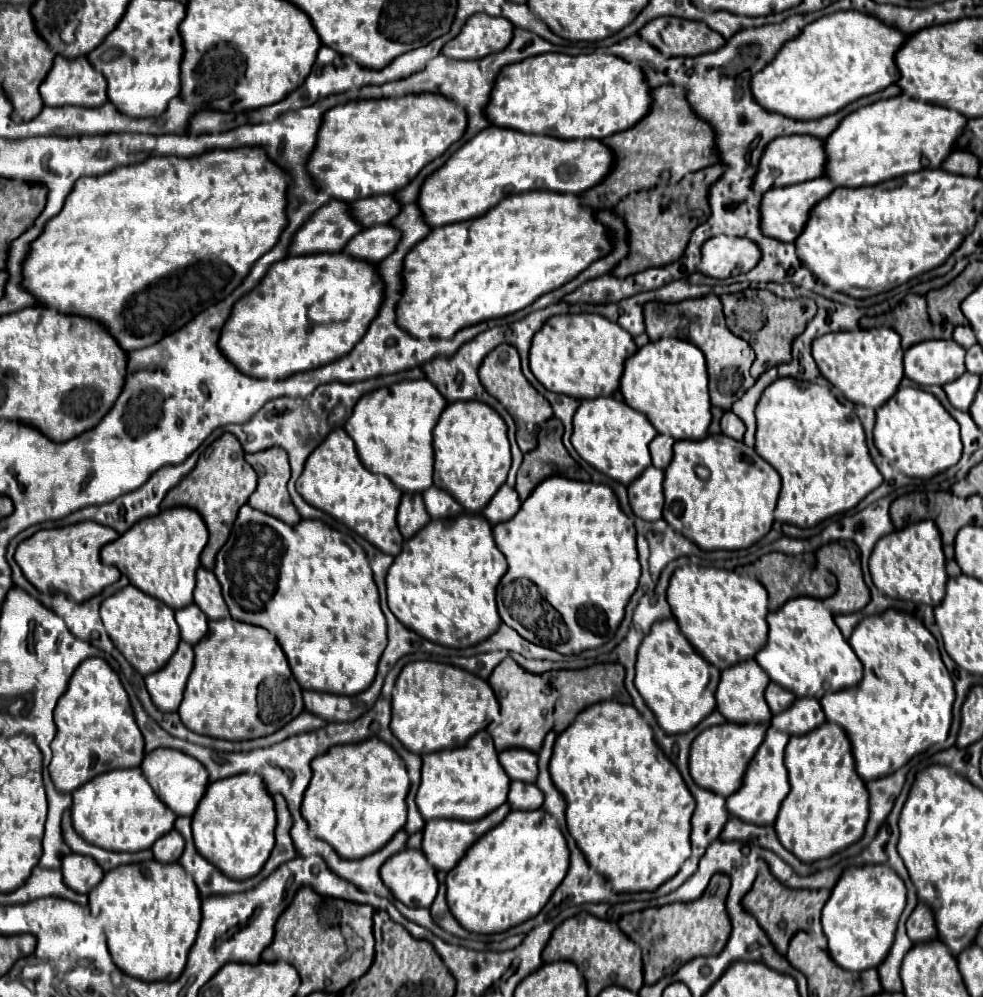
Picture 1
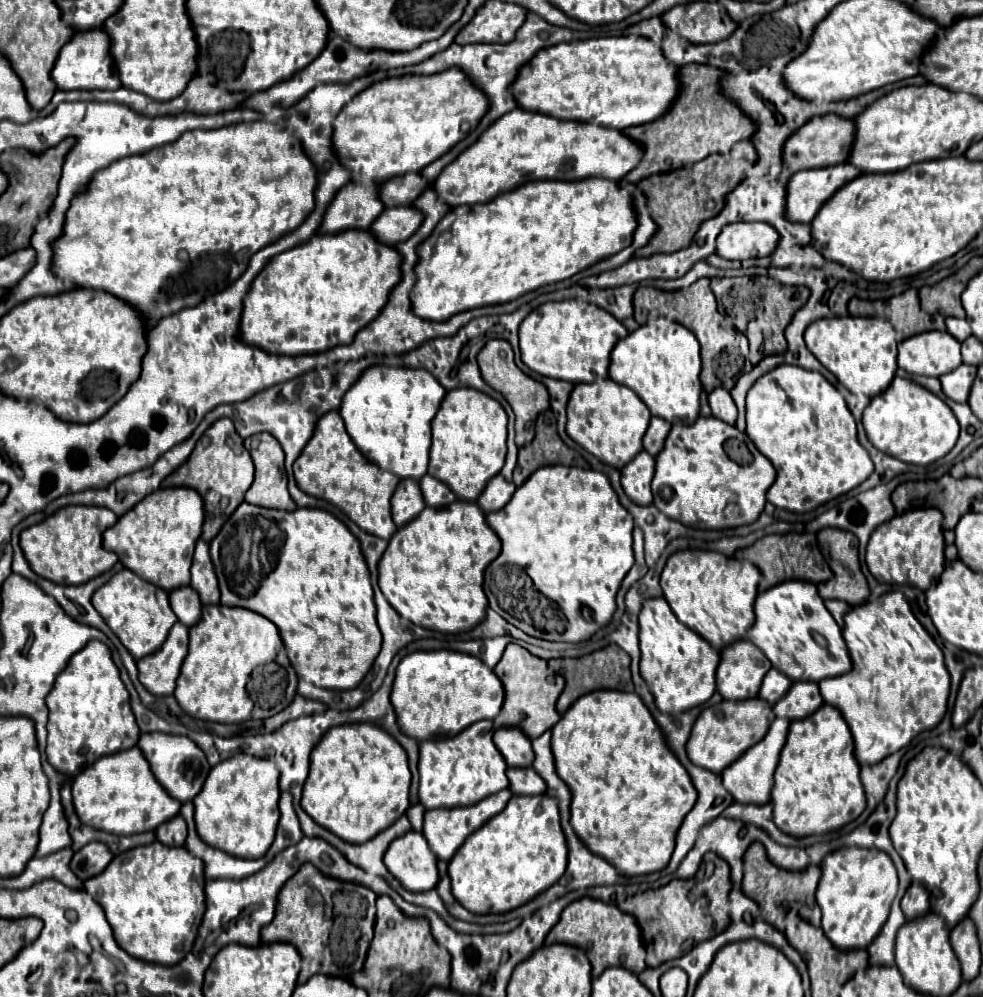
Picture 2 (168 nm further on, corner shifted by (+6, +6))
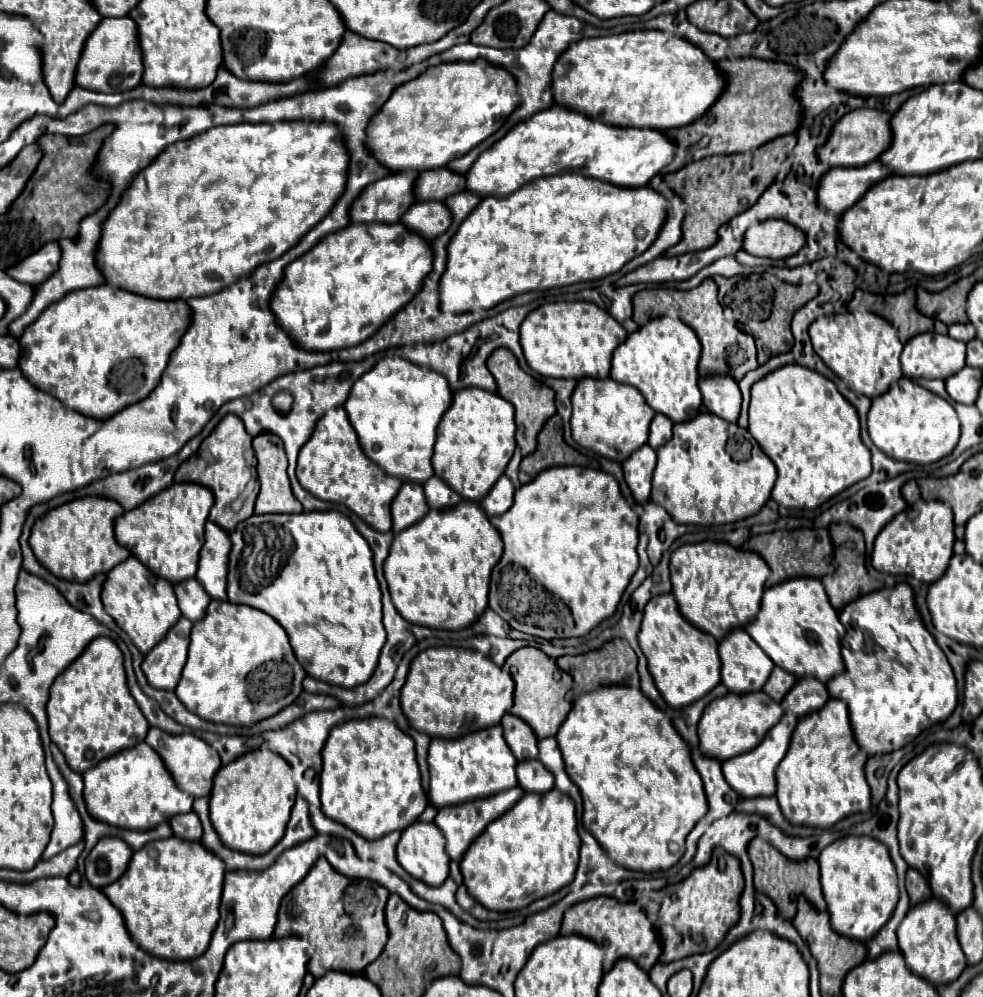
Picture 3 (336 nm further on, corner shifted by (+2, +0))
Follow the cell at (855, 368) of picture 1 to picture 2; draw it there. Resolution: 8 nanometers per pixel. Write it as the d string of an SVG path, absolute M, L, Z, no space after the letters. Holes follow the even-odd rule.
M825 317L807 327L805 343L809 351L829 369L839 383L855 395L875 397L895 377L897 371L897 339L893 325L883 317Z

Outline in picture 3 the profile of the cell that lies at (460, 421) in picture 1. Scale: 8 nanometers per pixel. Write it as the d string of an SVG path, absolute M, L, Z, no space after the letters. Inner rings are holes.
M467 387L453 395L453 403L437 427L433 471L467 501L481 501L505 473L515 451L513 405L497 393Z

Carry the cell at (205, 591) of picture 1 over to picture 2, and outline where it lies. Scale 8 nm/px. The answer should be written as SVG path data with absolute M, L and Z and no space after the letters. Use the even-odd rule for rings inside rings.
M199 539L191 565L191 587L199 593L203 605L219 603L219 585L215 577L215 569L209 555L209 543Z

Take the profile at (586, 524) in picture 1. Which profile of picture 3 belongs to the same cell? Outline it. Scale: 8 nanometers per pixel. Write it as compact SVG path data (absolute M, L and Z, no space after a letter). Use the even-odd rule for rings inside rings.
M578 466L541 471L539 477L515 491L513 507L499 517L491 517L491 523L505 543L503 563L519 563L539 585L565 601L575 621L575 637L587 635L603 619L615 613L627 583L639 565L635 551L637 515L623 499L617 479L605 471Z

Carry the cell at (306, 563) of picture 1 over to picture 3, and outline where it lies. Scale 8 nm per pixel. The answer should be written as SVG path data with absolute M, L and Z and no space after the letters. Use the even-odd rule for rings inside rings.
M313 511L313 513L297 513L297 515L251 515L249 519L245 519L243 523L239 523L235 527L235 531L229 533L231 539L231 551L229 551L229 575L227 575L227 595L231 603L237 605L249 605L253 609L259 609L267 615L271 615L289 635L289 643L293 647L293 653L297 657L297 661L301 663L301 667L307 671L309 677L329 683L329 685L337 685L337 687L345 687L345 689L353 689L361 683L365 683L379 661L381 649L385 645L385 629L383 629L383 617L381 617L381 589L375 577L375 567L373 567L373 553L367 547L367 541L355 531L353 523L341 515L339 511Z

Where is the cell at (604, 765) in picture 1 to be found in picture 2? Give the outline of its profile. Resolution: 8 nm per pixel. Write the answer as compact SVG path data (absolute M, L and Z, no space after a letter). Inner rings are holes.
M599 689L579 697L553 727L551 747L557 775L573 793L571 825L589 851L601 855L623 875L647 875L667 867L675 849L677 827L681 827L685 815L693 809L697 789L687 769L667 747L663 731L641 697L613 689Z

